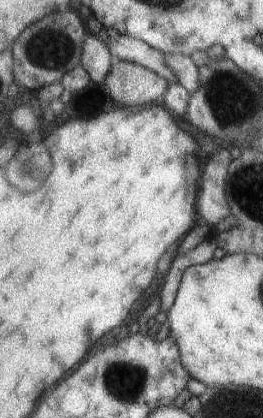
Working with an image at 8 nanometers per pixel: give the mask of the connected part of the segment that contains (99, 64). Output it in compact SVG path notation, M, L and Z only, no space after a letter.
M89 32L83 55L82 64L92 74L93 80L105 83L118 59L109 44L103 42L99 35Z

